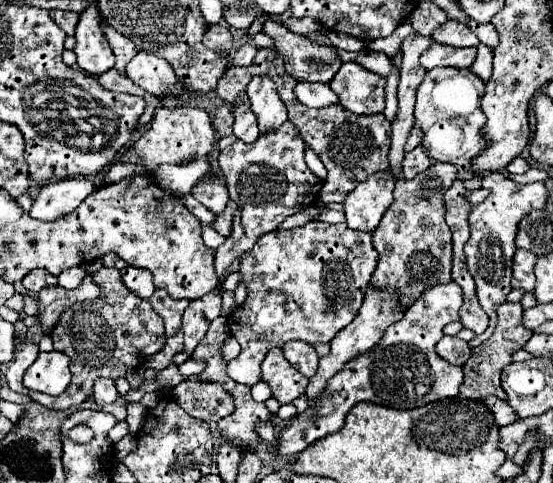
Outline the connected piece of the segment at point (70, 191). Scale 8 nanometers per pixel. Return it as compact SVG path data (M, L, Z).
M63 179L47 183L47 187L39 189L29 215L39 221L61 219L73 213L95 189L97 185L89 179Z

